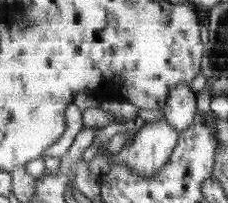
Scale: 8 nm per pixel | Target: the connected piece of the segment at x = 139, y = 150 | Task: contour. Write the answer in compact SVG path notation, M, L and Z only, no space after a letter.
M163 113L161 119L145 123L136 132L132 145L121 150L118 158L141 176L154 176L172 158L179 141L180 134Z

